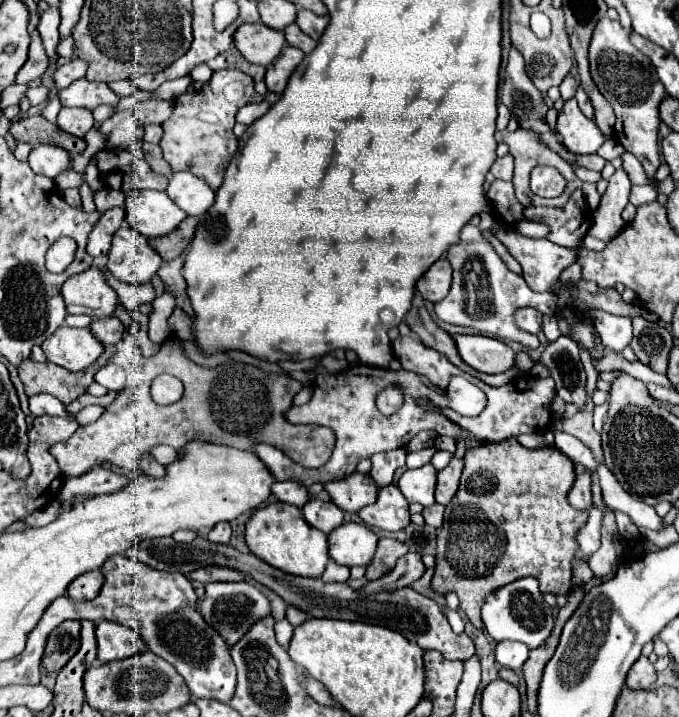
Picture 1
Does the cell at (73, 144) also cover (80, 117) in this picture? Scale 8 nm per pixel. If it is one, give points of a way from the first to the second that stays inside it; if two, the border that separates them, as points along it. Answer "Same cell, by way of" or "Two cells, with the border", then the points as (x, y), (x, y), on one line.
Two cells, with the border (55, 123), (61, 128), (61, 131), (69, 132), (72, 136), (78, 136), (78, 138), (84, 139)

